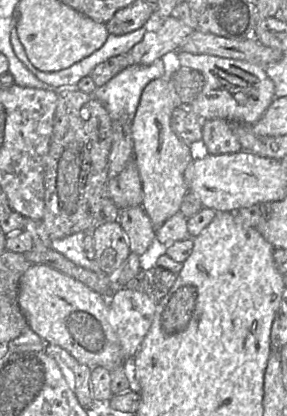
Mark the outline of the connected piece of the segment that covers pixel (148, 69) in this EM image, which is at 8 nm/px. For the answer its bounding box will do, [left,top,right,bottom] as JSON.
[92,59,167,125]

